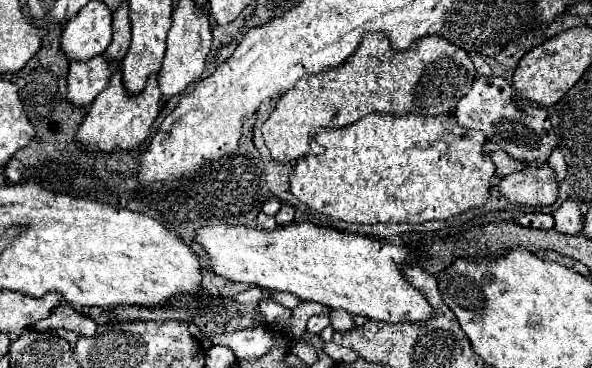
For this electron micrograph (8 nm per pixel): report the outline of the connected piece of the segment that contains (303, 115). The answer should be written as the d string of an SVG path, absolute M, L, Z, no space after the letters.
M366 32L356 52L338 68L310 74L280 96L274 112L262 126L264 142L278 162L294 162L308 154L310 138L318 128L344 128L366 114L424 112L428 116L454 112L458 100L468 94L476 78L476 68L466 50L450 44L442 36L424 36L408 50L392 50L382 32Z

